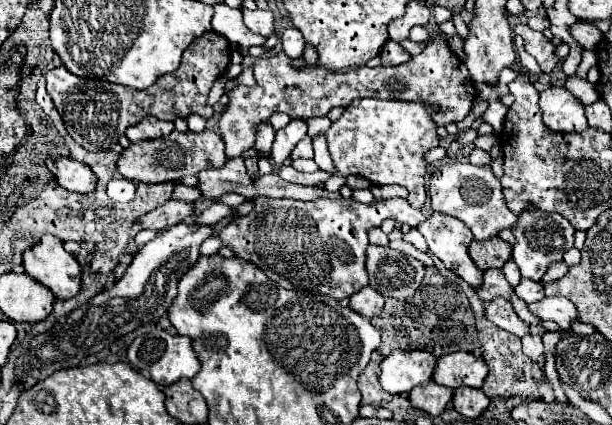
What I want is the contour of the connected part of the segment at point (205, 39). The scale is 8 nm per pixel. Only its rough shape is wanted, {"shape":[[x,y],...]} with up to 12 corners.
{"shape":[[205,32],[145,90],[47,72],[73,140],[109,150],[145,116],[213,114],[229,42]]}

